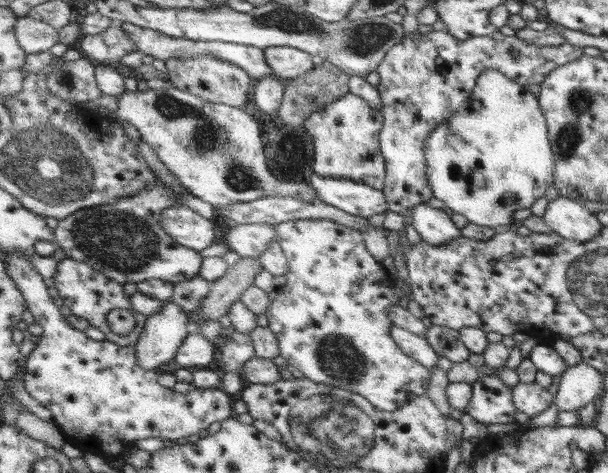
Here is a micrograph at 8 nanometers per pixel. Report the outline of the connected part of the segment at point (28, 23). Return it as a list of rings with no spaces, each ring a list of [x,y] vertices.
[[[25,16],[17,24],[17,37],[30,55],[50,51],[60,43],[60,33],[50,23]]]

